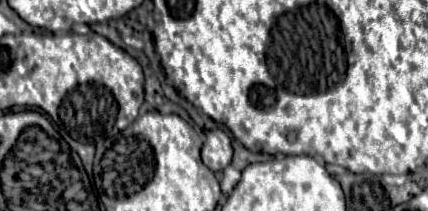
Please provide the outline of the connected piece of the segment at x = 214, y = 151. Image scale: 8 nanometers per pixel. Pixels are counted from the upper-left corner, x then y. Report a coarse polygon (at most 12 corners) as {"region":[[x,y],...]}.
{"region":[[222,130],[206,132],[202,162],[222,172],[232,162],[232,144]]}

